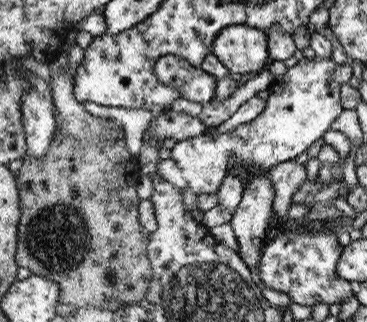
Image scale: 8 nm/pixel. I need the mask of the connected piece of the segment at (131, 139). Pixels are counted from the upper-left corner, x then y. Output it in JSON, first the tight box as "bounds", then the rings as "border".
{"bounds":[82,101,153,155],"border":[[[82,101],[85,111],[92,115],[117,120],[126,130],[126,143],[130,143],[130,154],[139,155],[144,132],[153,120],[148,109],[126,109],[125,107],[108,107],[96,105],[96,102]]]}

